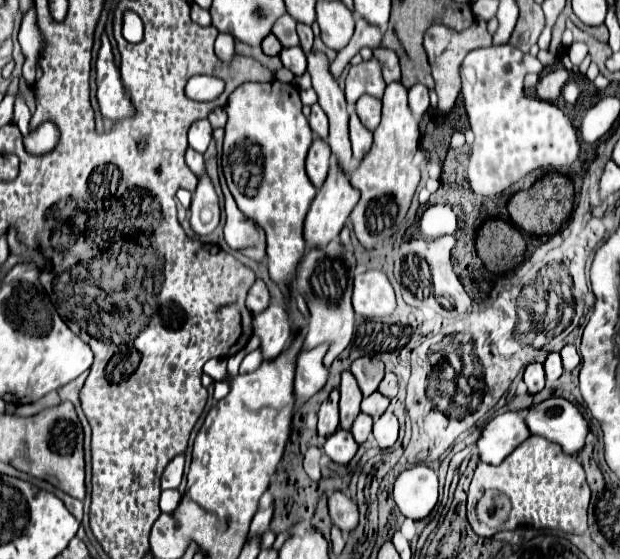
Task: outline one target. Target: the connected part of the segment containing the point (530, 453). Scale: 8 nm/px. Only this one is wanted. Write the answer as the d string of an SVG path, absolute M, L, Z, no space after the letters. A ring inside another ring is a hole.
M530 436L526 442L522 442L522 444L514 450L514 454L510 454L510 458L506 458L506 462L502 462L502 464L498 464L498 466L490 466L490 464L484 464L484 462L478 464L478 468L476 468L476 472L474 472L474 478L472 478L472 484L470 484L470 490L468 490L468 522L470 522L472 530L474 530L478 536L486 536L486 538L490 538L490 536L494 536L496 532L502 532L502 530L514 530L516 526L558 528L558 530L564 530L564 532L570 532L570 534L582 534L582 532L586 532L586 526L588 526L588 524L586 524L588 502L590 502L590 488L588 488L588 484L586 484L586 476L584 476L582 464L580 464L574 456L564 454L562 448L560 448L556 442L550 442L550 440L542 438L542 436ZM498 498L510 500L510 510L508 510L508 512L502 510L502 506L500 506L500 510L498 510Z

